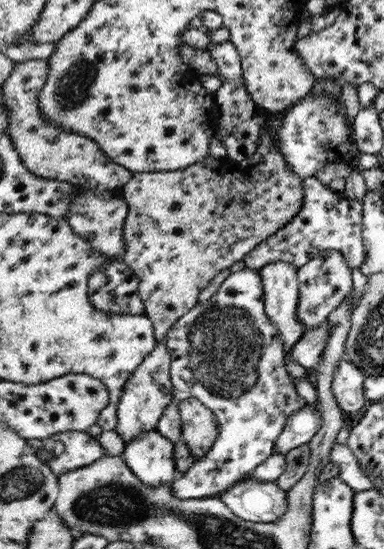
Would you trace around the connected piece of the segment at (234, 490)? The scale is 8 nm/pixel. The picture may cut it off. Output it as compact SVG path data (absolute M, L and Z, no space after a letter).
M243 479L217 497L230 507L236 516L253 523L271 523L286 513L289 492L276 482Z

